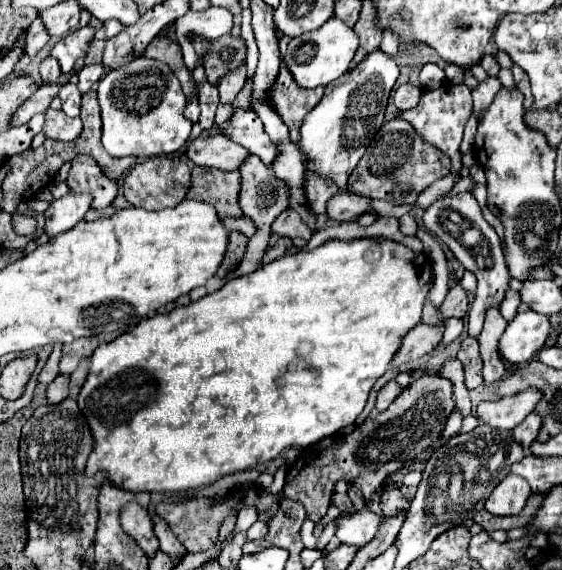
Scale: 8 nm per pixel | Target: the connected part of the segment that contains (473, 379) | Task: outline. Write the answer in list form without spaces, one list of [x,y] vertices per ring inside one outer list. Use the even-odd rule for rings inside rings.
[[[467,337],[461,343],[461,349],[457,353],[457,359],[463,363],[463,371],[465,371],[465,385],[467,389],[475,389],[483,383],[483,375],[481,375],[481,367],[483,361],[479,357],[479,345],[475,339]]]

